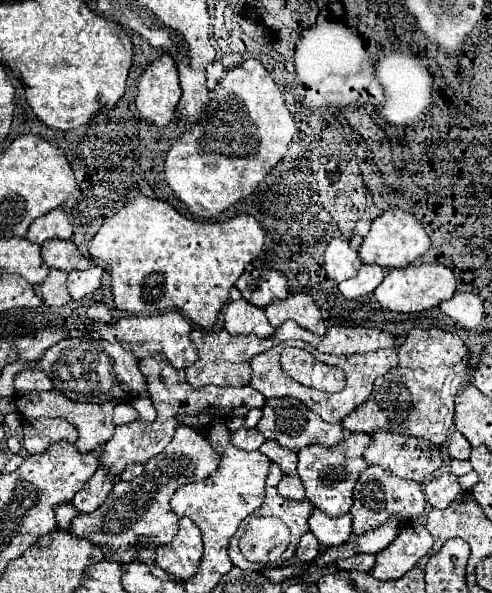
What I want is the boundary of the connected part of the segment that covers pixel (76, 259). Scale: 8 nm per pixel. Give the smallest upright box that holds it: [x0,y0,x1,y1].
[42,239,92,271]

